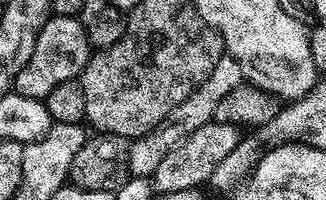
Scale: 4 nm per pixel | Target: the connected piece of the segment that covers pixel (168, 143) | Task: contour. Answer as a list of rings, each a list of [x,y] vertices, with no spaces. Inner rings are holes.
[[[224,53],[217,61],[217,65],[213,65],[213,73],[205,82],[197,88],[181,105],[177,105],[177,109],[173,109],[171,119],[173,121],[164,121],[158,127],[152,129],[148,135],[143,135],[140,139],[130,140],[131,148],[129,149],[130,169],[129,173],[134,178],[150,178],[161,162],[165,161],[165,157],[169,157],[171,150],[175,148],[185,137],[189,137],[189,133],[193,133],[197,129],[201,129],[201,125],[212,122],[217,105],[233,90],[243,85],[243,70],[241,65],[237,65],[237,61],[232,55]]]

